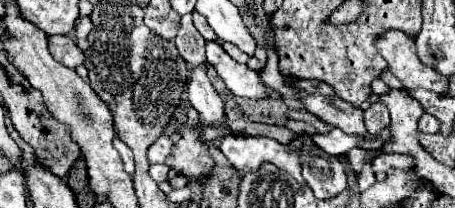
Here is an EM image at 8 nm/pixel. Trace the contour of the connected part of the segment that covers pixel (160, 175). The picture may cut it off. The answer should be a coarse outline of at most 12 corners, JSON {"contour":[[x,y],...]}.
{"contour":[[151,164],[149,174],[155,182],[169,180],[169,166]]}

